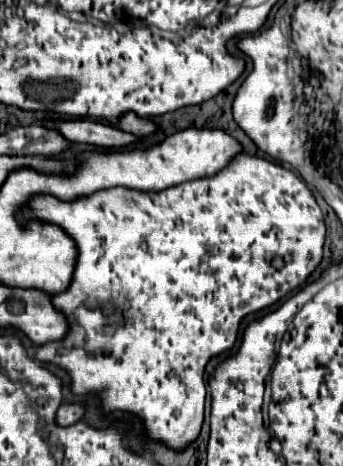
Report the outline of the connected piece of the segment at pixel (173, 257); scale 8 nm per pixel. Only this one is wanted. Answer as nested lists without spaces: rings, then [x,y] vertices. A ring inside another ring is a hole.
[[[246,153],[238,155],[228,167],[224,167],[214,177],[180,183],[176,187],[160,192],[140,193],[140,191],[128,191],[128,189],[108,189],[108,191],[92,193],[88,197],[80,197],[78,201],[72,201],[72,203],[58,201],[50,195],[38,195],[32,199],[30,211],[22,213],[18,219],[24,221],[28,217],[38,217],[42,221],[60,225],[76,241],[78,261],[76,261],[74,281],[64,293],[68,301],[66,305],[84,305],[84,307],[100,309],[100,311],[120,311],[120,315],[136,315],[136,335],[132,335],[132,351],[128,351],[128,407],[124,407],[124,411],[136,413],[146,423],[146,431],[152,435],[152,439],[162,439],[172,449],[184,449],[200,433],[202,419],[204,419],[204,399],[206,399],[206,387],[204,387],[202,375],[204,375],[204,367],[208,359],[212,355],[232,349],[238,335],[238,325],[246,315],[274,305],[280,297],[288,295],[290,291],[294,291],[298,285],[306,281],[306,277],[322,261],[322,247],[324,247],[324,233],[326,233],[322,211],[312,191],[306,187],[306,183],[298,179],[290,169],[284,169],[262,157],[250,157]]]

